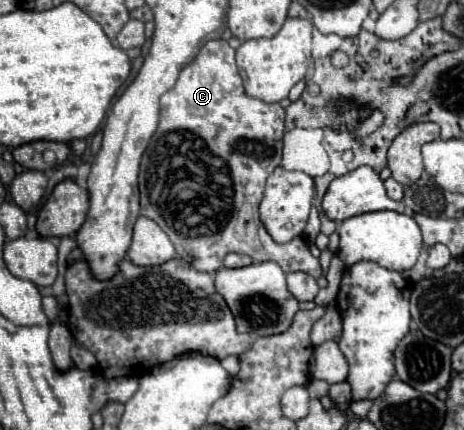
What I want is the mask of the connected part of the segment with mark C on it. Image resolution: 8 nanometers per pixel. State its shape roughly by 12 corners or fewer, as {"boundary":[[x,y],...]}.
{"boundary":[[208,41],[160,99],[140,213],[212,273],[320,277],[258,217],[284,109]]}

